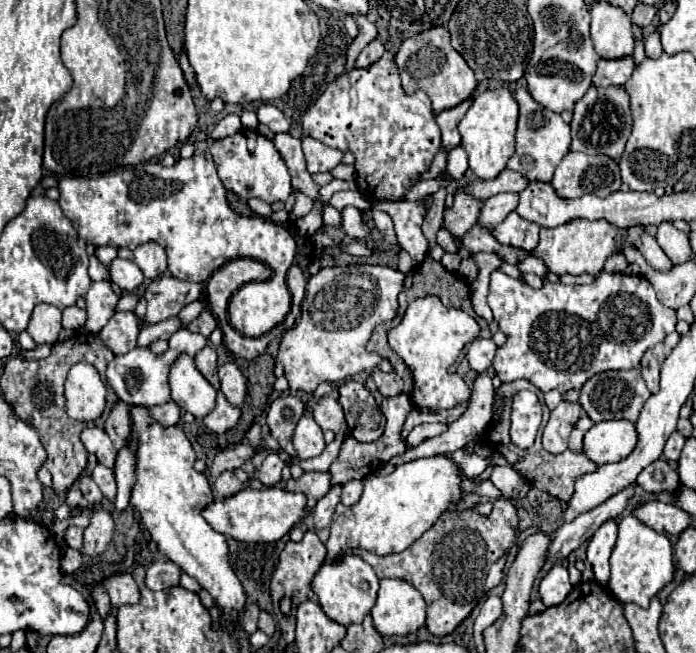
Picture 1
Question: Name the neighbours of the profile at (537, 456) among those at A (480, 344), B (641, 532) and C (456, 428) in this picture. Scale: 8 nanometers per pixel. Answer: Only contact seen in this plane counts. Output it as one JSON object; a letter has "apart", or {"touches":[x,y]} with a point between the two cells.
{"A":"apart","B":"apart","C":{"touches":[484,430]}}

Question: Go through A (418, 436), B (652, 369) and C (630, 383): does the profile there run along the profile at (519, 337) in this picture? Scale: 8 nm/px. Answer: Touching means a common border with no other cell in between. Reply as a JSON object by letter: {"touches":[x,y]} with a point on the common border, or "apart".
{"A":"apart","B":{"touches":[652,347]},"C":{"touches":[605,371]}}

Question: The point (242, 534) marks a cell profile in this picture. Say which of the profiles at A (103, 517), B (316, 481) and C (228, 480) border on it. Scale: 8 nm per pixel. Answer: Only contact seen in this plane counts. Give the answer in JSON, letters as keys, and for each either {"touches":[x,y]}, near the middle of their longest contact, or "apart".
{"A":"apart","B":{"touches":[302,493]},"C":{"touches":[234,494]}}

